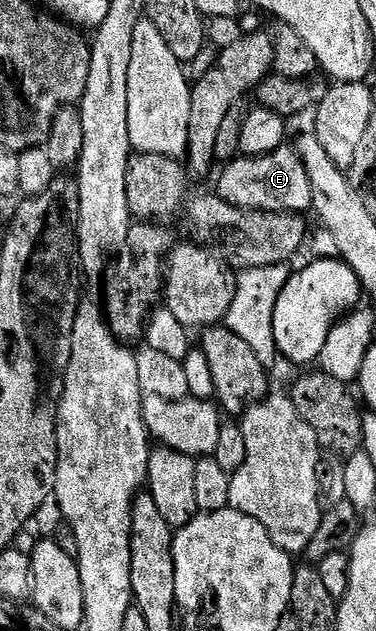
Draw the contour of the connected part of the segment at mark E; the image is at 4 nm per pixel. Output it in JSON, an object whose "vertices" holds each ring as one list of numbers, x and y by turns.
{"vertices":[[283,144,271,154,258,158,239,156,221,167,216,193,228,204,245,210,276,210,279,212,306,212,313,207,312,184,297,149]]}

